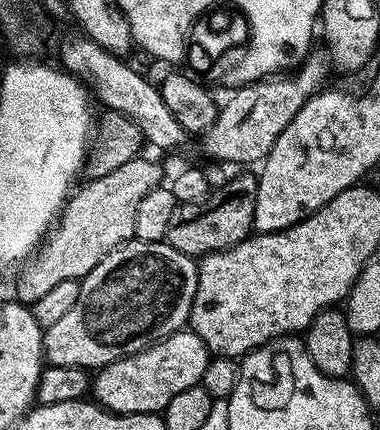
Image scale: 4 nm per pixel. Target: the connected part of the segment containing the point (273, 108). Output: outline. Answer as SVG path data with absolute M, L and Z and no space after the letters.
M309 52L299 66L287 75L266 77L262 81L253 81L251 85L239 86L225 105L223 102L214 123L199 138L205 153L216 161L233 161L236 165L255 166L263 162L278 135L286 131L286 123L290 123L290 119L302 111L308 98L325 88L330 58L327 52L316 52Z

